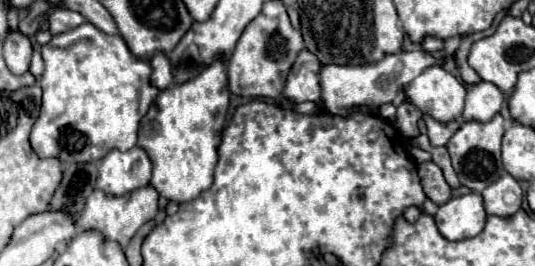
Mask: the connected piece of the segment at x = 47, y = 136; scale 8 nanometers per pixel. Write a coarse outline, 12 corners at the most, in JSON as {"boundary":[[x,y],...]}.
{"boundary":[[91,23],[43,45],[39,157],[137,145],[149,61]]}

